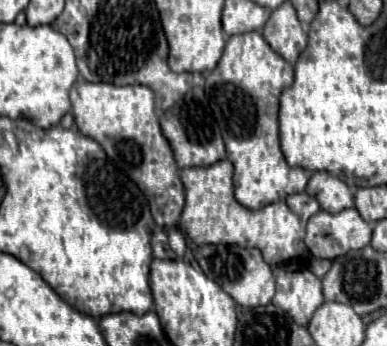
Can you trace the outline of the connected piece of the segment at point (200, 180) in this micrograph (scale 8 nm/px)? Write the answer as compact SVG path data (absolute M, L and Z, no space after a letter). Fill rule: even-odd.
M220 160L204 168L180 170L180 178L186 190L186 206L180 218L180 226L188 234L188 238L198 246L238 244L244 248L258 248L270 266L300 256L306 234L300 218L286 206L286 202L276 202L276 208L264 208L262 212L244 208L234 198L232 176L234 166L230 160Z

